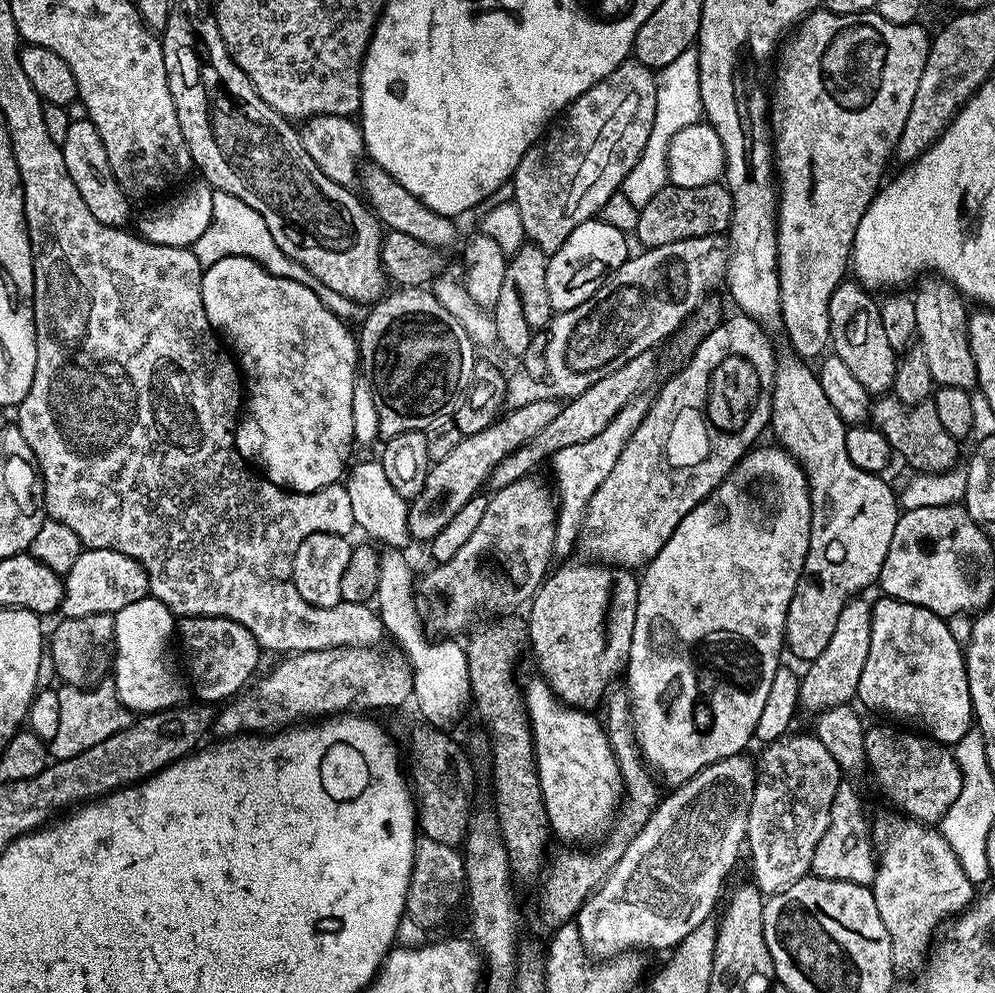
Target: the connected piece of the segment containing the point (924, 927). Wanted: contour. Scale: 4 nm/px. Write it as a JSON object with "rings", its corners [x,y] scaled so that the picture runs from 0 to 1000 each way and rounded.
{"rings":[[[899,817],[896,818],[886,819],[874,830],[876,845],[882,851],[880,883],[874,893],[878,900],[878,908],[882,908],[882,920],[886,920],[890,941],[894,941],[896,971],[901,974],[902,980],[909,981],[916,977],[917,967],[928,961],[929,954],[933,951],[933,942],[978,909],[979,892],[975,884],[971,884],[971,876],[967,876],[963,860],[959,860],[955,848],[951,848],[951,844],[944,836],[924,826],[910,824]]]}

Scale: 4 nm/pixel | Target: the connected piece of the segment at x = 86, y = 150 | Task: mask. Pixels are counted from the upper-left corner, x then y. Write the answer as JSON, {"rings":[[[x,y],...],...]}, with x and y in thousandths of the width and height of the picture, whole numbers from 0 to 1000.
{"rings":[[[73,121],[62,148],[66,171],[70,171],[70,179],[74,179],[74,187],[78,187],[78,195],[82,195],[82,203],[86,203],[90,216],[94,216],[94,220],[107,228],[125,230],[129,222],[131,197],[115,179],[115,171],[111,171],[111,159],[107,159],[107,147],[103,147],[103,139],[92,122]]]}

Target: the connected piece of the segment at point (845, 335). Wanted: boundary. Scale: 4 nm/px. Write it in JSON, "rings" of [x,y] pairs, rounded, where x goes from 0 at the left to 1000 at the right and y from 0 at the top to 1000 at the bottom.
{"rings":[[[852,280],[848,285],[843,286],[834,300],[834,332],[832,337],[834,350],[838,358],[846,361],[846,365],[850,365],[850,370],[858,376],[858,381],[862,381],[862,385],[866,385],[866,389],[870,389],[873,397],[883,401],[896,395],[903,355],[898,352],[898,348],[894,348],[894,343],[890,341],[890,332],[886,329],[886,320],[884,319],[884,308],[879,301],[876,303],[876,298],[877,295],[870,292],[868,287],[859,281]]]}

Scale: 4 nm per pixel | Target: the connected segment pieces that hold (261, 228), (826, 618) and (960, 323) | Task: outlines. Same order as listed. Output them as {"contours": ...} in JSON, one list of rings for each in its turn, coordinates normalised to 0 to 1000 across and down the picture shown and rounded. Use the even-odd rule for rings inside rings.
{"contours":[[[[214,192],[213,198],[215,199],[215,211],[211,220],[211,228],[207,228],[207,236],[203,236],[203,240],[199,240],[199,244],[195,247],[195,253],[202,268],[214,266],[223,260],[246,258],[259,264],[271,276],[298,282],[304,284],[304,288],[316,292],[316,296],[320,296],[323,304],[342,322],[354,324],[357,318],[362,320],[367,317],[367,307],[359,306],[358,303],[340,296],[337,292],[332,292],[332,288],[320,284],[320,280],[316,280],[316,276],[312,276],[308,268],[304,268],[298,262],[288,258],[279,248],[279,244],[275,244],[267,228],[267,220],[263,220],[259,211],[247,207],[247,203],[243,203],[243,199],[235,199],[235,195]]],[[[795,349],[783,351],[774,424],[779,446],[807,471],[816,507],[814,550],[788,627],[791,656],[807,667],[815,667],[830,655],[846,610],[867,597],[867,592],[875,588],[877,591],[883,585],[903,519],[902,496],[896,496],[889,480],[858,469],[852,456],[852,436],[845,430],[842,413],[830,402],[823,378],[812,371],[815,370]],[[816,431],[832,432],[816,435]]],[[[937,276],[928,283],[929,291],[925,295],[920,295],[921,315],[923,316],[923,328],[921,329],[921,342],[931,356],[931,366],[935,368],[935,377],[937,378],[938,388],[950,391],[951,389],[963,389],[974,393],[982,390],[981,385],[981,366],[979,356],[975,352],[975,340],[973,339],[973,320],[974,311],[969,311],[971,307],[970,299],[965,297],[961,289],[946,280],[944,277]]]]}

